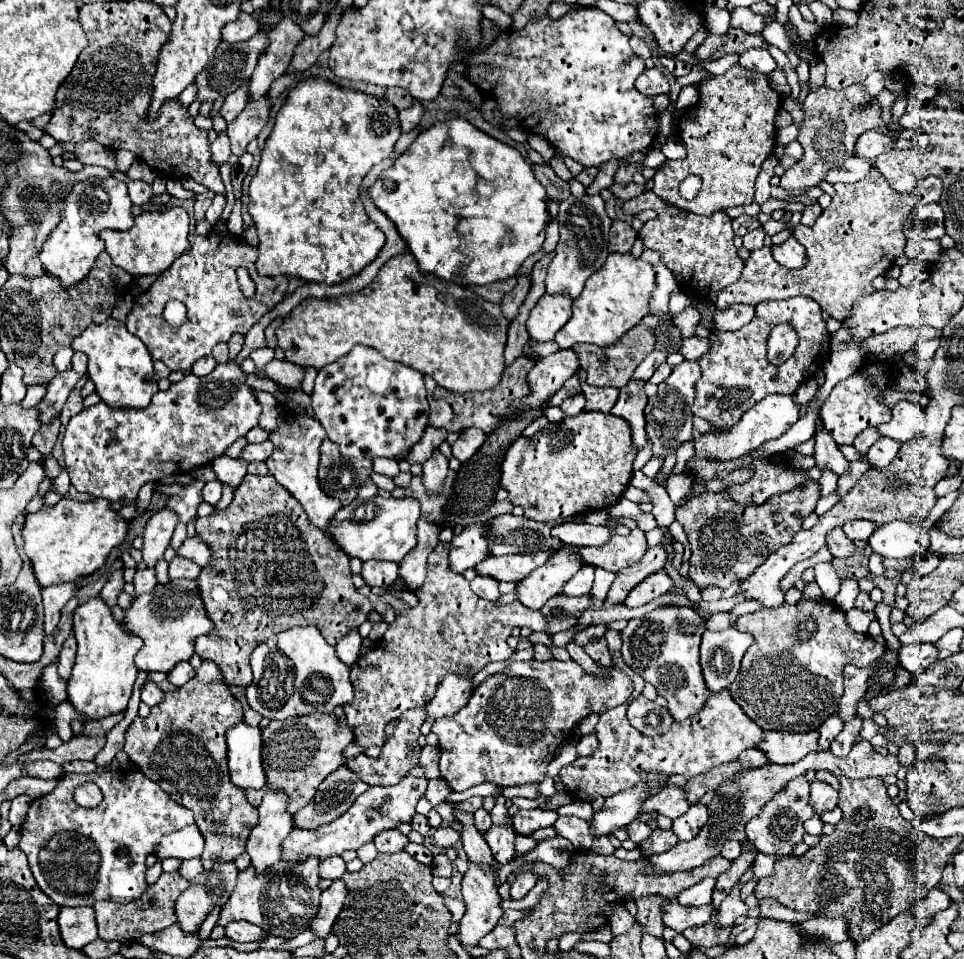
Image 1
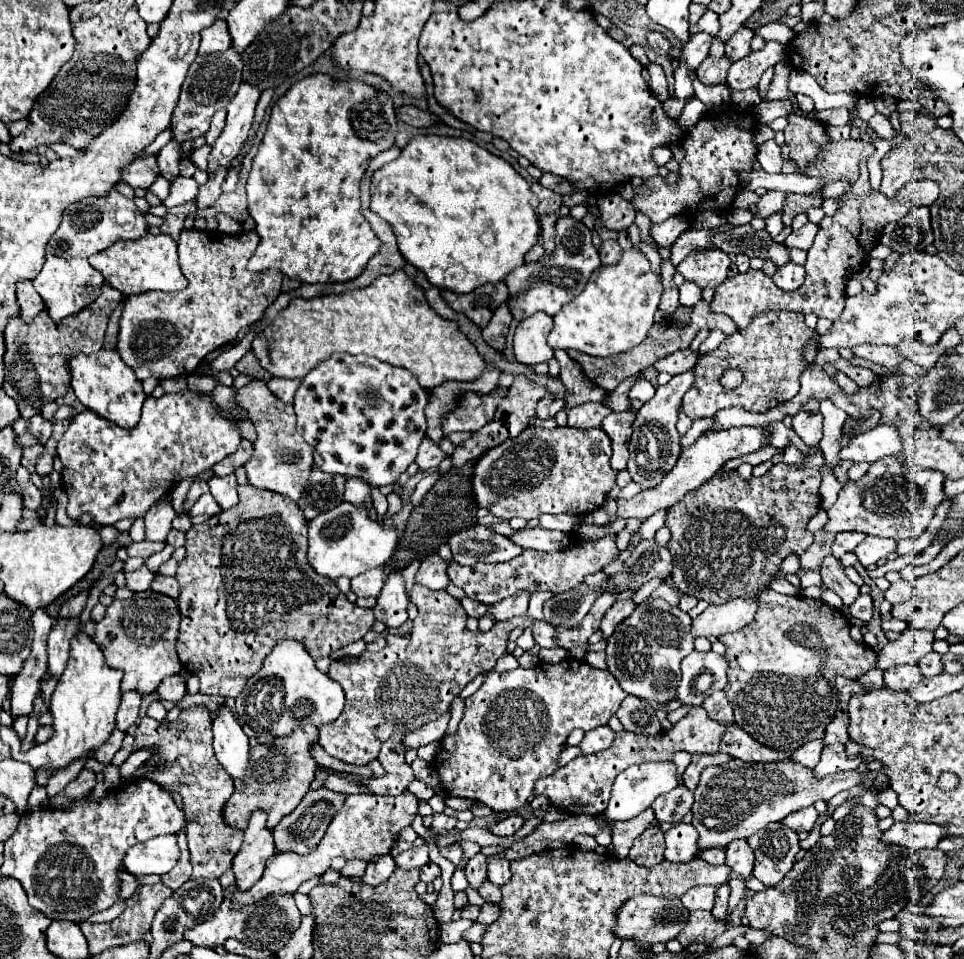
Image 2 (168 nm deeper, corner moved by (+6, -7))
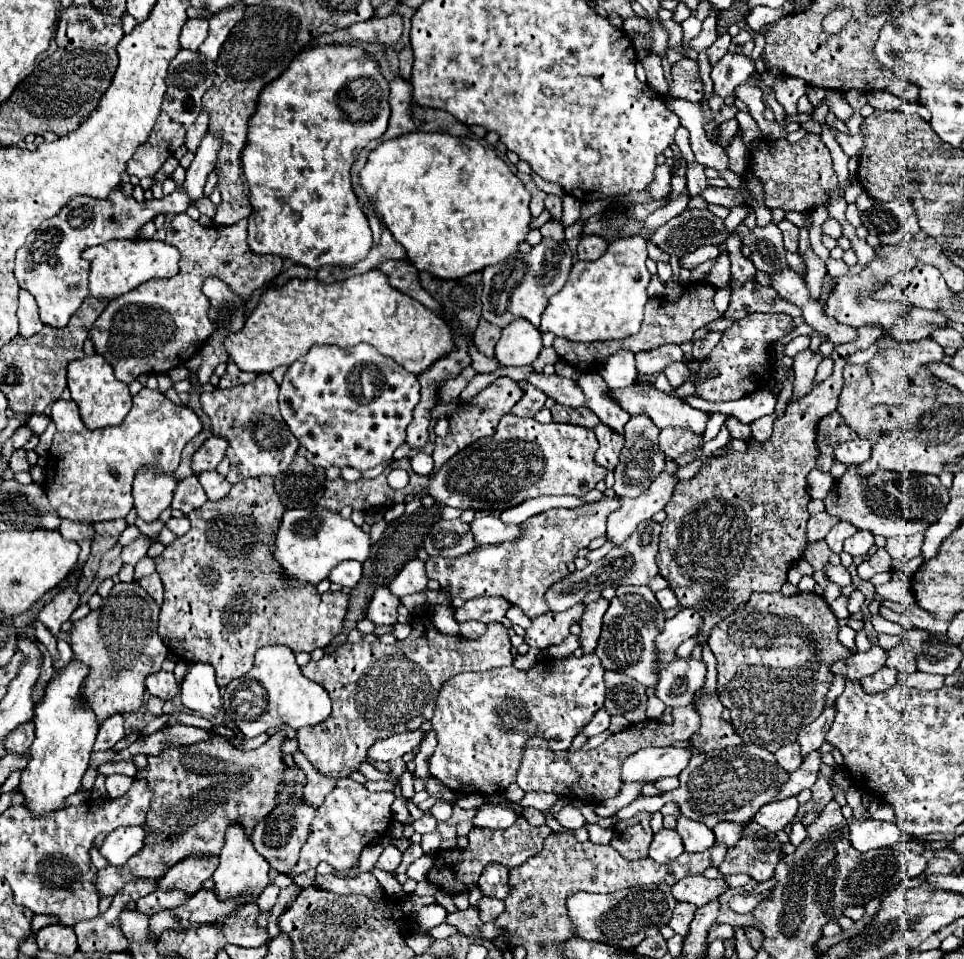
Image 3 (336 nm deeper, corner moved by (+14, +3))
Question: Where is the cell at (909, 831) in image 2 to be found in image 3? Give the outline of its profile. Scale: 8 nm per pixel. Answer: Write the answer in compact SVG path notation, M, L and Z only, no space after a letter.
M876 819L854 821L848 825L848 829L850 829L850 845L862 853L900 843L902 839L902 831L898 829L898 825Z

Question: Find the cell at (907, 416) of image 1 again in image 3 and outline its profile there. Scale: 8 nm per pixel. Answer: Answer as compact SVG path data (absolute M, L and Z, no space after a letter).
M854 439L848 443L842 443L836 451L834 451L834 459L844 463L846 467L850 465L860 465L870 457L870 443L866 439Z

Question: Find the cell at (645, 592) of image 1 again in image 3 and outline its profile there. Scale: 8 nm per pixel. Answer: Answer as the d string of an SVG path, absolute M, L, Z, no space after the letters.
M598 599L590 605L586 605L582 617L580 617L580 649L584 653L592 653L596 649L596 641L600 637L600 625L602 625L602 617L606 613L606 599Z

